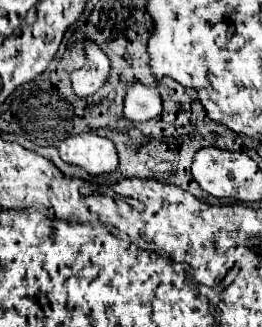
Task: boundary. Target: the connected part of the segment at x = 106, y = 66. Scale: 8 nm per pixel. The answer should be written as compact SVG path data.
M85 39L86 63L82 69L72 73L72 87L78 97L94 95L110 75L110 61L106 53L93 41Z

